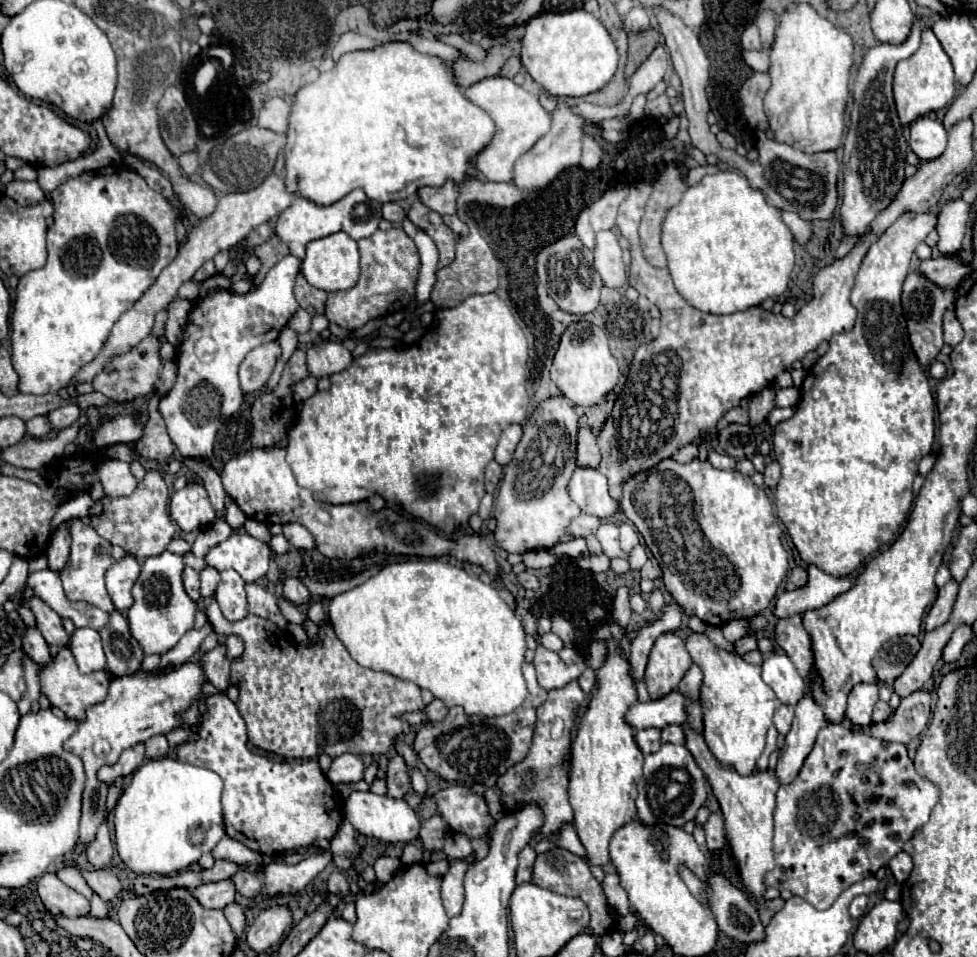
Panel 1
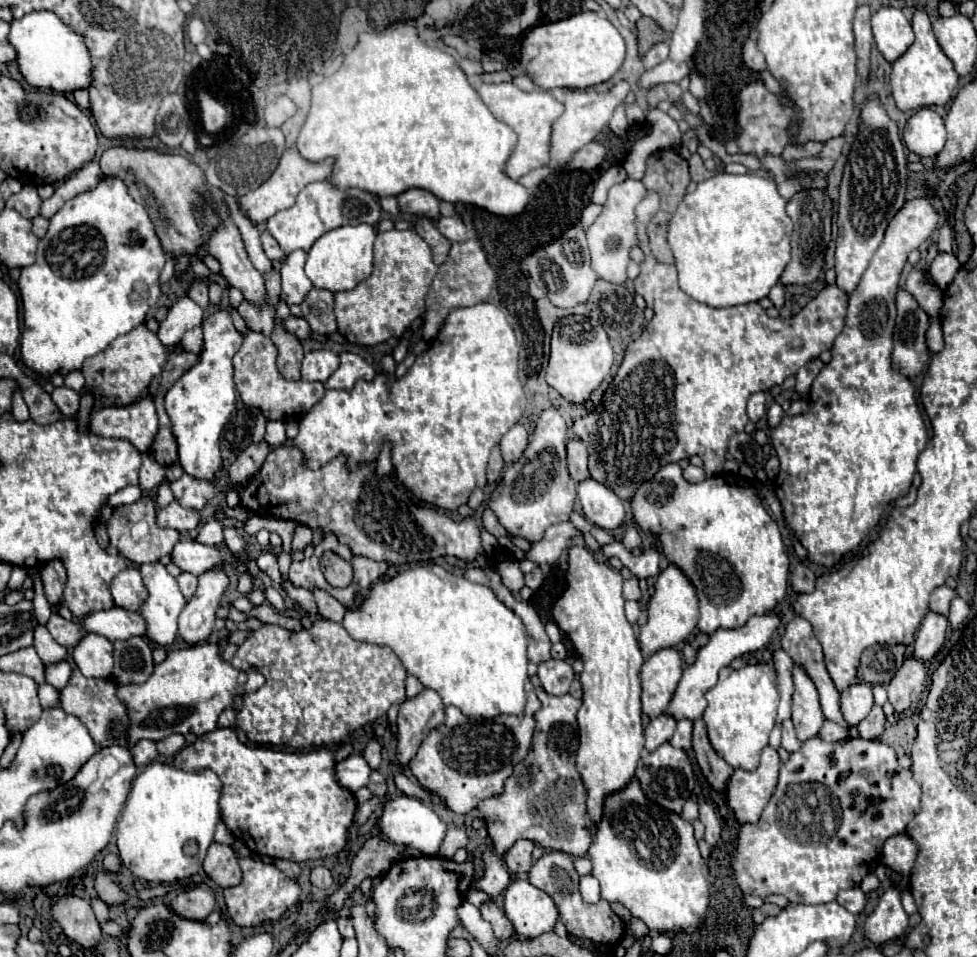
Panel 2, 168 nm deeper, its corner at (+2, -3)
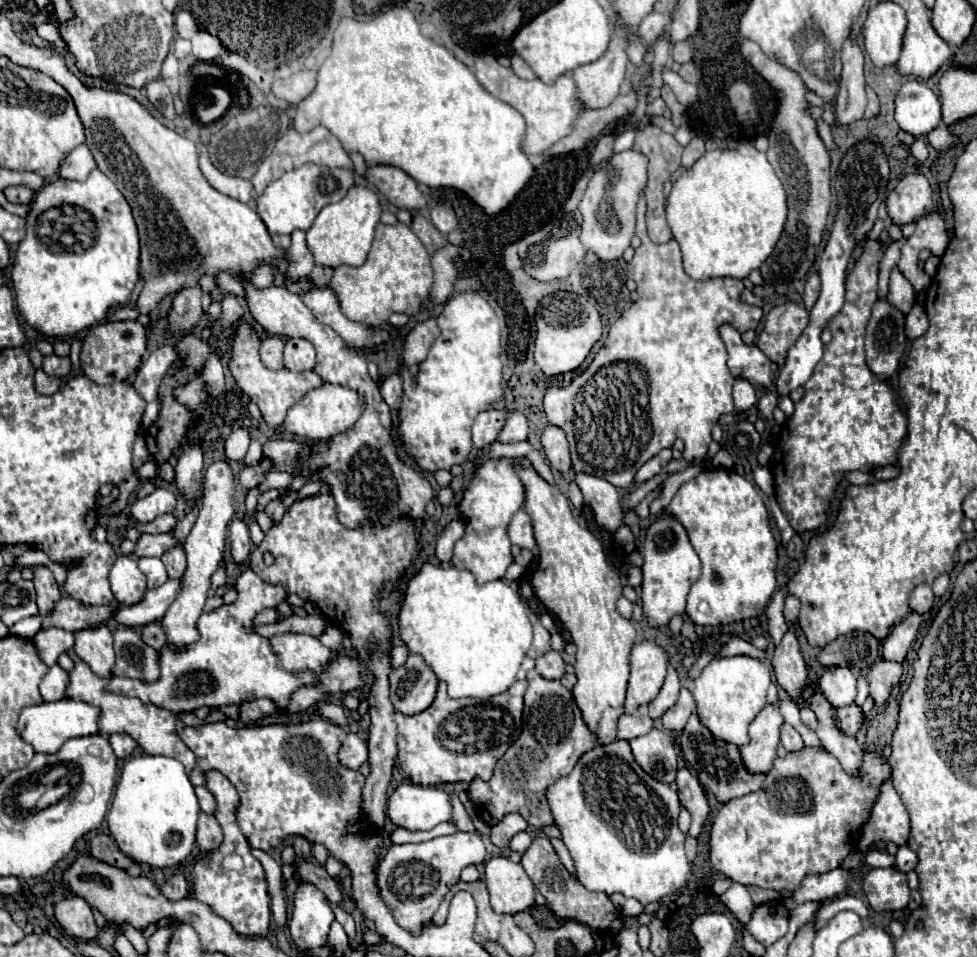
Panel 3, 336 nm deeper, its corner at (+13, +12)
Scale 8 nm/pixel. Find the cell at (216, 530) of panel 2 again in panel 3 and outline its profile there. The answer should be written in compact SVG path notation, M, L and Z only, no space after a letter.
M269 472L265 476L265 480L259 484L259 490L261 494L267 492L267 490L281 490L281 488L287 488L291 484L291 476L287 476L287 472Z

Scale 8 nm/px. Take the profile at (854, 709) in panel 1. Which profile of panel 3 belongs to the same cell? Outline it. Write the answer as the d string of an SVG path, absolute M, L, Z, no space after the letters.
M841 666L827 668L819 678L819 686L825 698L835 708L851 704L857 696L857 678L849 668L841 668Z

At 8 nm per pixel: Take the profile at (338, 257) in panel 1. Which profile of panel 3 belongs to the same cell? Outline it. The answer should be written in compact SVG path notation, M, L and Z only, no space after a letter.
M363 186L351 188L351 192L347 192L347 196L341 202L325 206L317 214L313 226L307 230L307 248L313 254L315 264L327 268L337 268L343 264L361 266L371 248L379 214L381 214L381 206L375 190Z

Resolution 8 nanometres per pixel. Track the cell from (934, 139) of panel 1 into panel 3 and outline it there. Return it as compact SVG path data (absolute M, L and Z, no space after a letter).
M909 80L897 92L895 120L901 130L915 138L923 138L941 122L939 98L925 86L923 80Z

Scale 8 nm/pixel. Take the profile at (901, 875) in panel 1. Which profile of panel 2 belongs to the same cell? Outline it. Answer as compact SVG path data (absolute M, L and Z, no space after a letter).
M906 833L892 835L882 845L882 863L902 875L910 875L910 869L916 861L916 855L918 855L918 845Z

